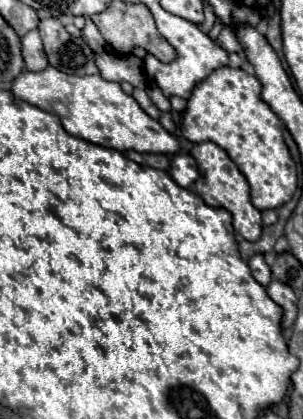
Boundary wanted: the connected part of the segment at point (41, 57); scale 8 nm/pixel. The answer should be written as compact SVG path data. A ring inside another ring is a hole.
M30 30L22 38L22 56L26 62L26 70L46 70L48 68L48 58L44 54L38 30Z

